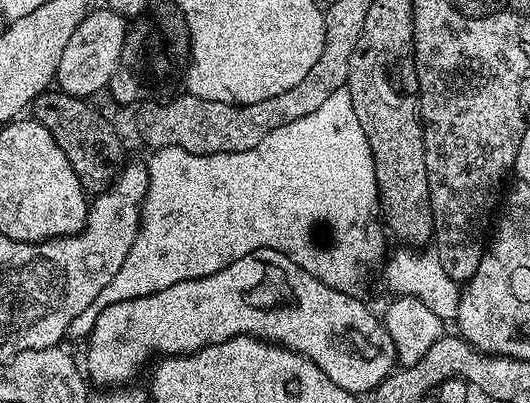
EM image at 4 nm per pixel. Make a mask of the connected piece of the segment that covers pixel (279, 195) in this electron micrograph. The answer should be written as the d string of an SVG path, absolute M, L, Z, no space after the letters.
M346 87L335 90L322 105L316 110L312 110L312 114L307 114L304 118L296 118L296 122L288 122L284 126L272 130L272 134L265 136L257 146L252 146L252 150L192 154L188 150L168 146L167 148L153 149L149 155L150 160L145 161L148 170L148 190L142 203L142 217L138 223L136 242L132 242L132 250L128 250L128 258L124 258L124 266L120 266L120 274L116 274L116 278L112 278L112 282L108 282L108 286L104 286L104 290L100 290L100 294L96 294L96 298L92 298L92 306L80 310L80 314L76 314L76 318L72 318L68 333L71 341L73 339L81 341L83 338L89 337L92 326L96 326L96 318L100 318L100 310L104 310L116 302L151 296L160 290L168 290L168 286L176 286L176 282L195 280L204 278L208 274L216 274L216 270L224 270L224 266L232 266L232 262L236 262L236 258L244 258L244 254L252 254L261 248L271 248L277 252L283 252L288 258L292 258L292 262L296 262L296 266L308 270L308 274L312 274L312 278L324 282L324 286L332 286L336 290L351 294L359 291L357 288L361 286L362 279L369 274L370 267L378 263L381 265L387 255L387 233L384 231L384 224L380 219L378 182L376 166L372 162L372 146L368 146L368 138L356 118L356 110L352 110L352 98Z

